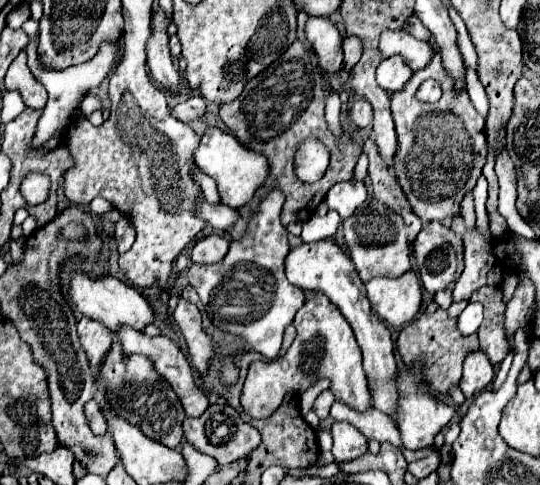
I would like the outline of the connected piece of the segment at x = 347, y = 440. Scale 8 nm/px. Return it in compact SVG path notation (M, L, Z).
M333 423L333 457L335 463L347 463L367 453L367 439L349 423Z

